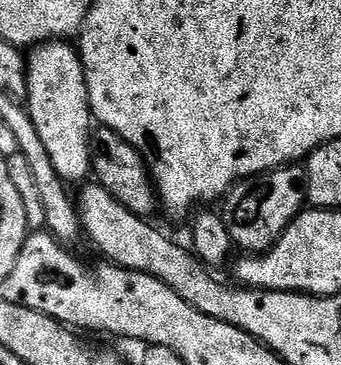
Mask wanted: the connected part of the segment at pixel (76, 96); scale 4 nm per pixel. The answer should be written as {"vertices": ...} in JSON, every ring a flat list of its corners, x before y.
{"vertices":[[68,41,37,43,27,52,26,62,26,106,28,115,38,129,38,137,42,137,42,145,46,145,46,153,50,153,54,169,58,169,58,177,69,185,83,184,92,175,88,142,92,139,94,116,88,100,88,86,80,52]]}

